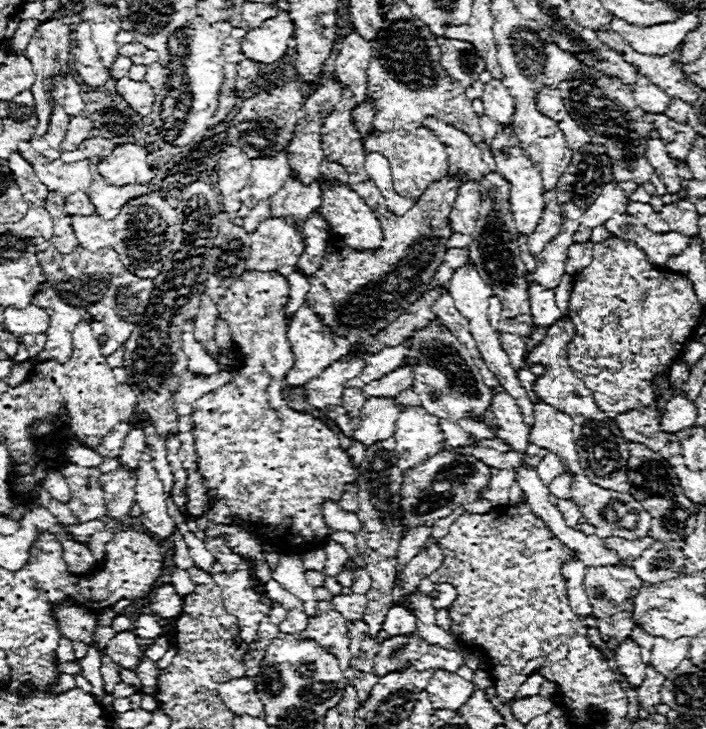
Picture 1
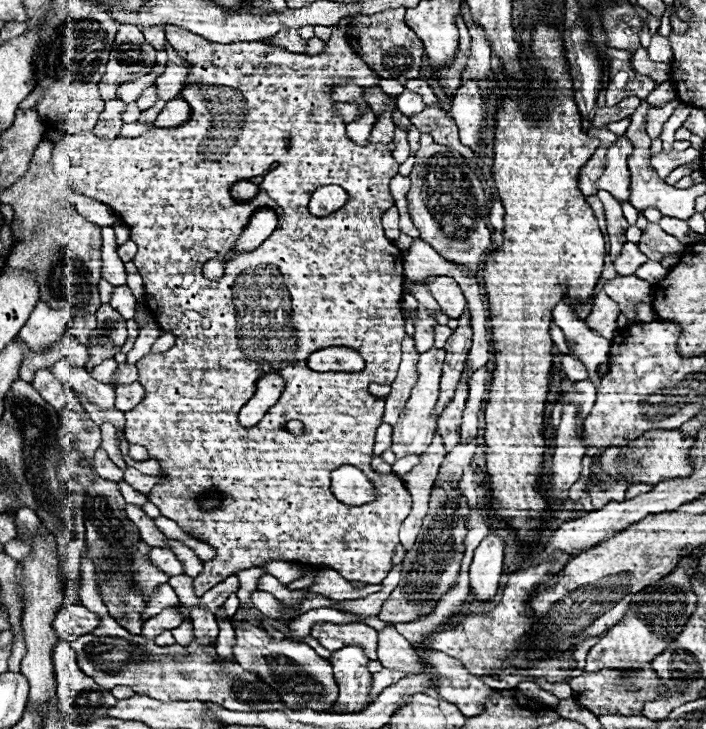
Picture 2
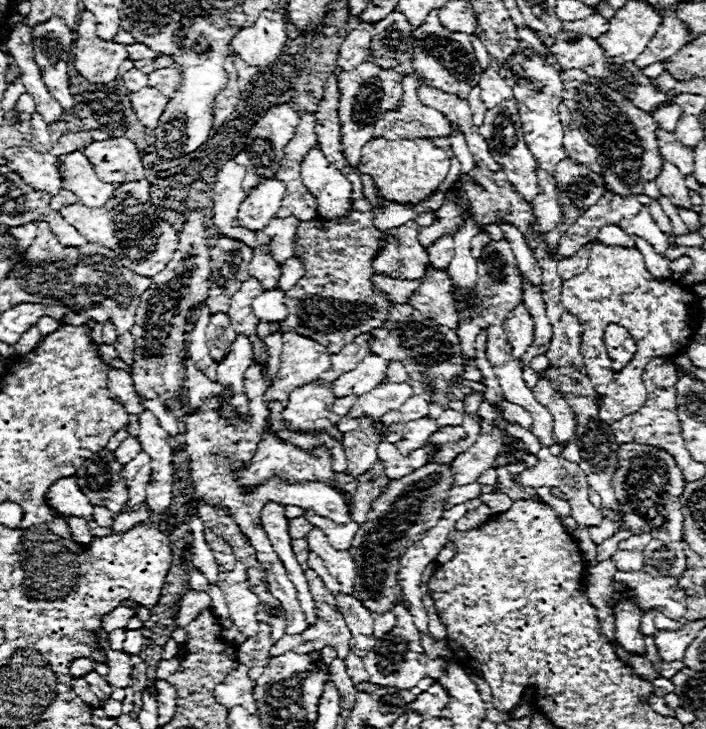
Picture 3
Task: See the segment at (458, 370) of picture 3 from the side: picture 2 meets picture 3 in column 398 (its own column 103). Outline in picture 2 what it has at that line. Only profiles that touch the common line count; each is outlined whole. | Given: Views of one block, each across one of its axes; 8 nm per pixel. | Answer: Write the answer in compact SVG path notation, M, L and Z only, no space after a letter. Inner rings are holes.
M102 304L102 308L98 308L98 334L100 336L92 336L90 344L88 344L88 364L86 370L92 372L94 366L98 366L100 362L114 358L114 354L120 352L120 348L124 346L128 334L126 334L126 320L120 316L120 312L116 312L110 304Z

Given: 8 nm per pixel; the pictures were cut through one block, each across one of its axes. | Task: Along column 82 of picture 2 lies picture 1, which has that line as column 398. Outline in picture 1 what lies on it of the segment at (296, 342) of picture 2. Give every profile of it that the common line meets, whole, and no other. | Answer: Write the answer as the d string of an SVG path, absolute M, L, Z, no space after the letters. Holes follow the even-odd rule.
M416 128L412 132L378 132L374 130L364 142L366 152L382 154L392 168L392 184L396 194L404 198L418 198L426 192L432 182L438 182L448 172L448 154L446 146L426 128Z

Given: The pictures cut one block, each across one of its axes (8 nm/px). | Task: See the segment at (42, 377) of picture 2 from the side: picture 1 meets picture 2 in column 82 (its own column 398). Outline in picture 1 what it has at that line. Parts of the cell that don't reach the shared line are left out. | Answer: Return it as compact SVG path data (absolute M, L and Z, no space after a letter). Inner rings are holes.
M368 398L360 417L351 419L351 424L356 425L352 440L362 442L364 448L370 448L380 440L394 436L398 414L400 408L396 408L394 400Z

